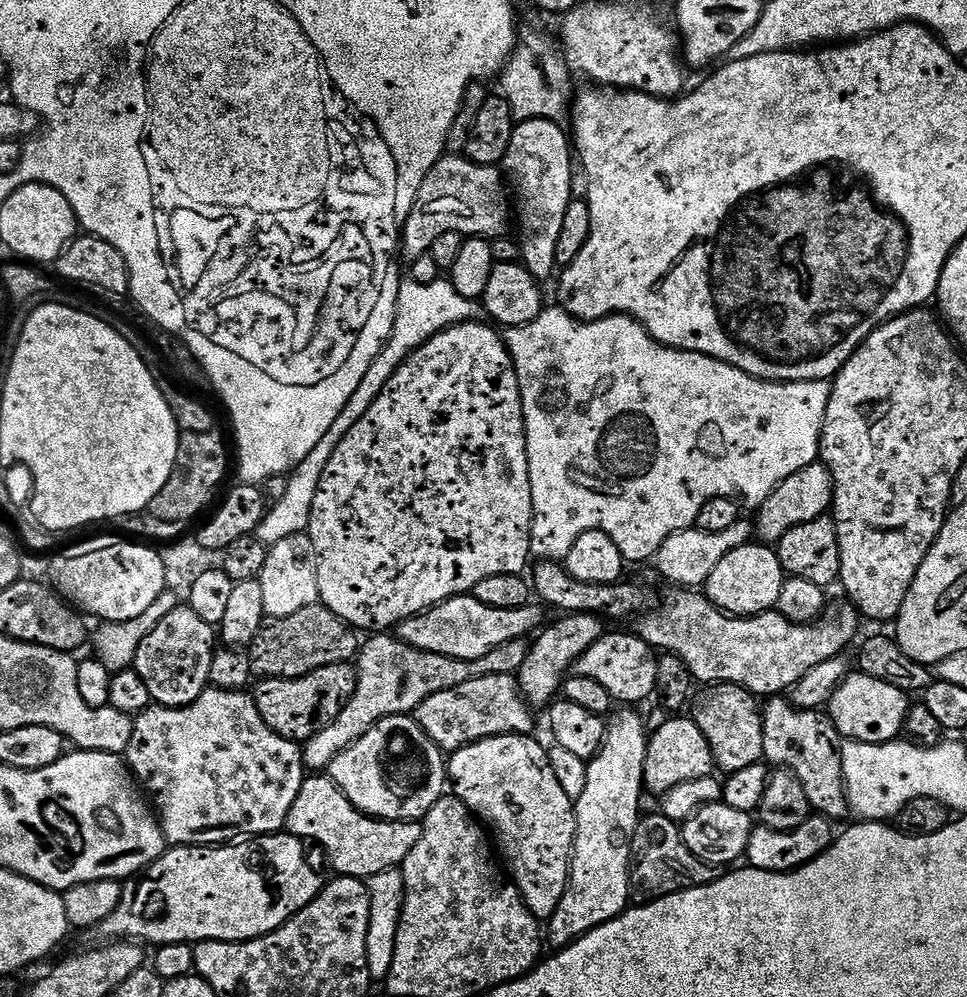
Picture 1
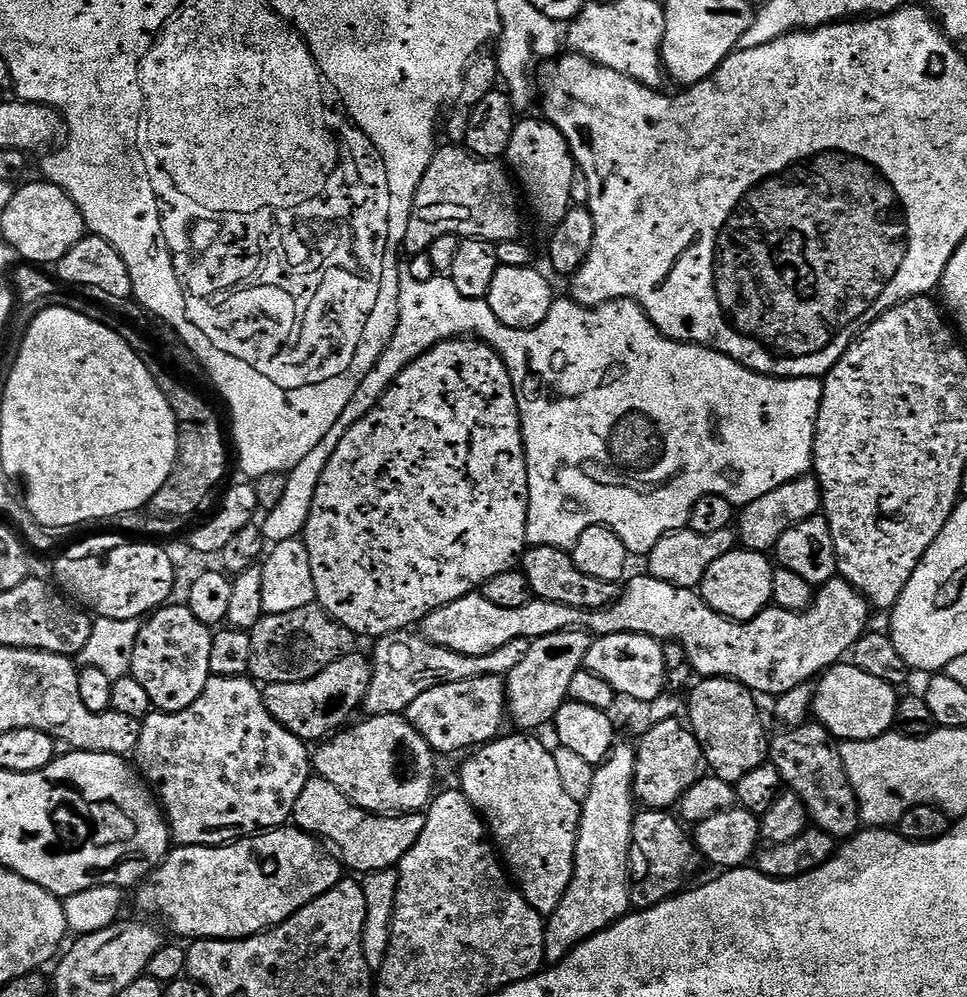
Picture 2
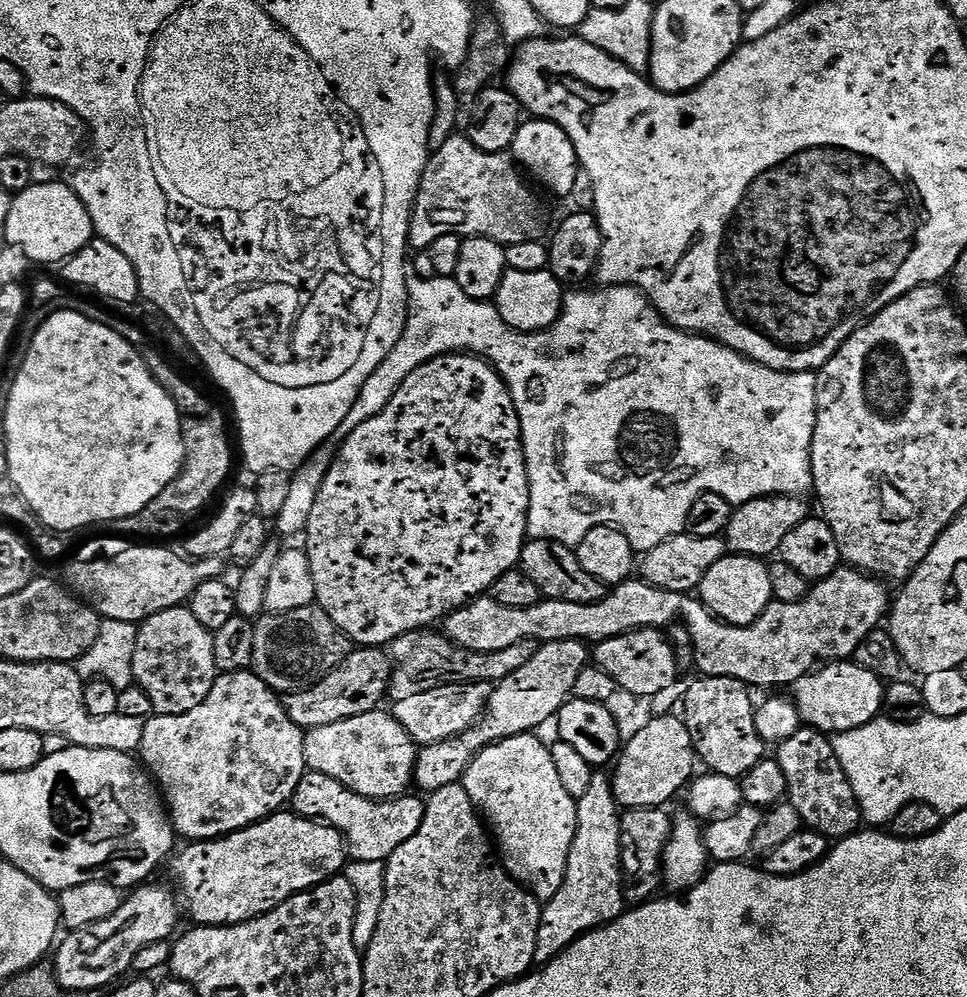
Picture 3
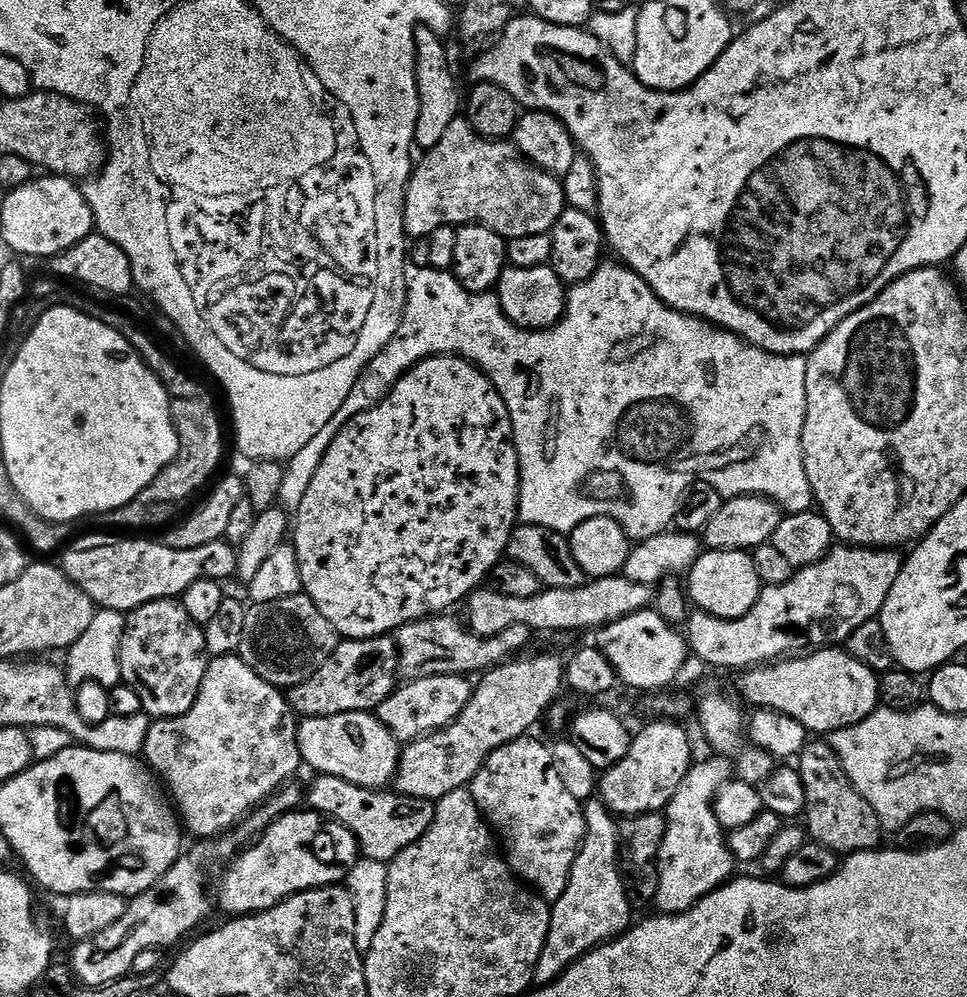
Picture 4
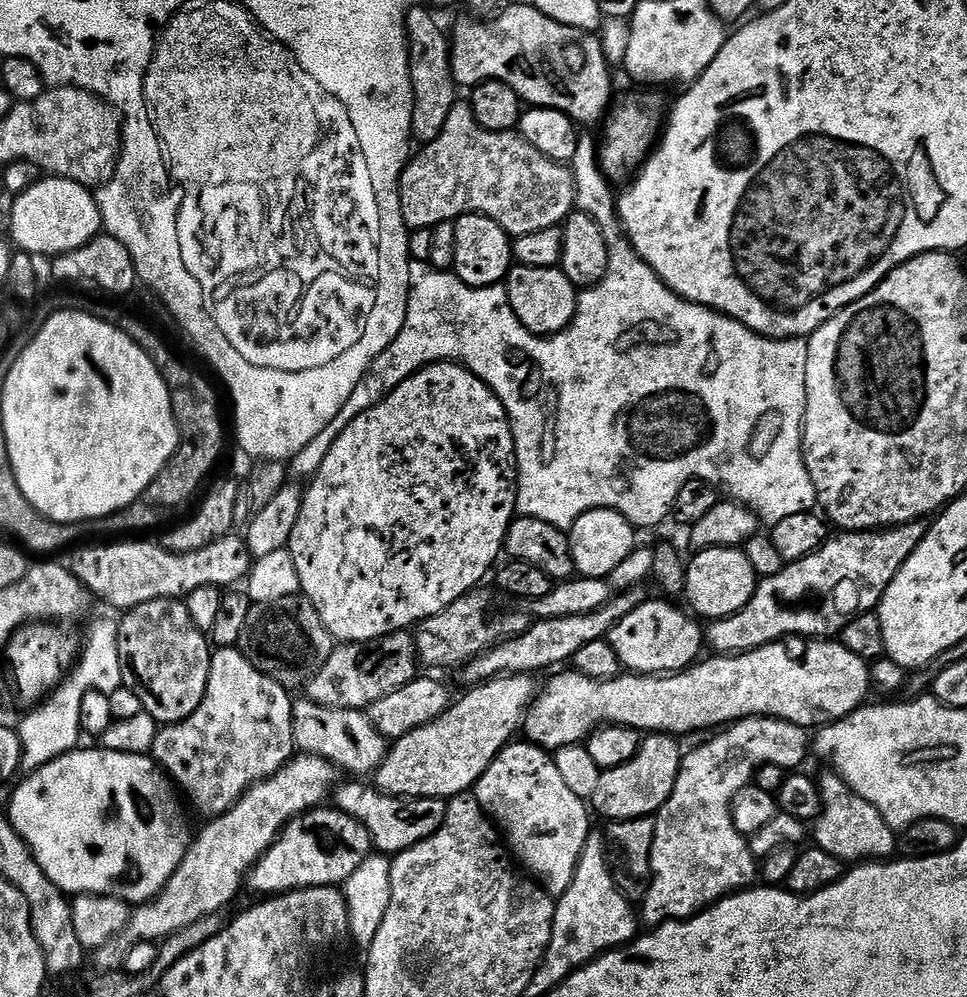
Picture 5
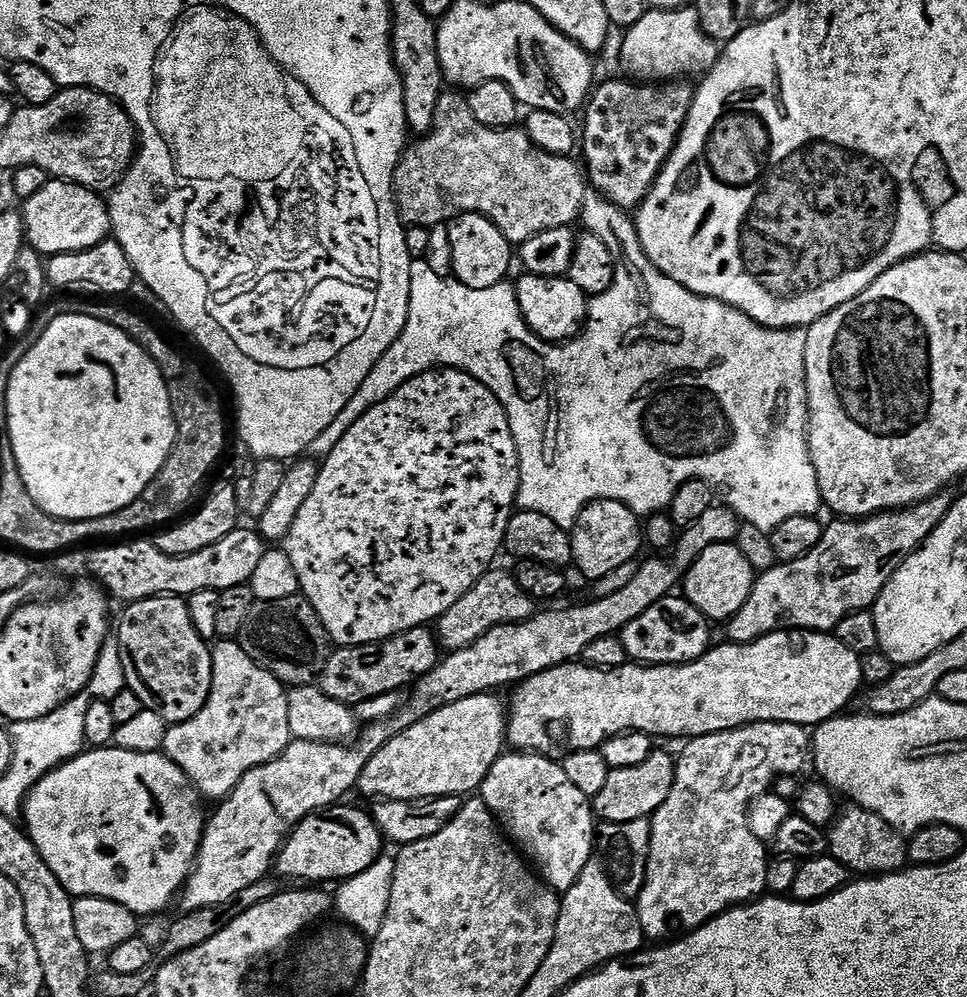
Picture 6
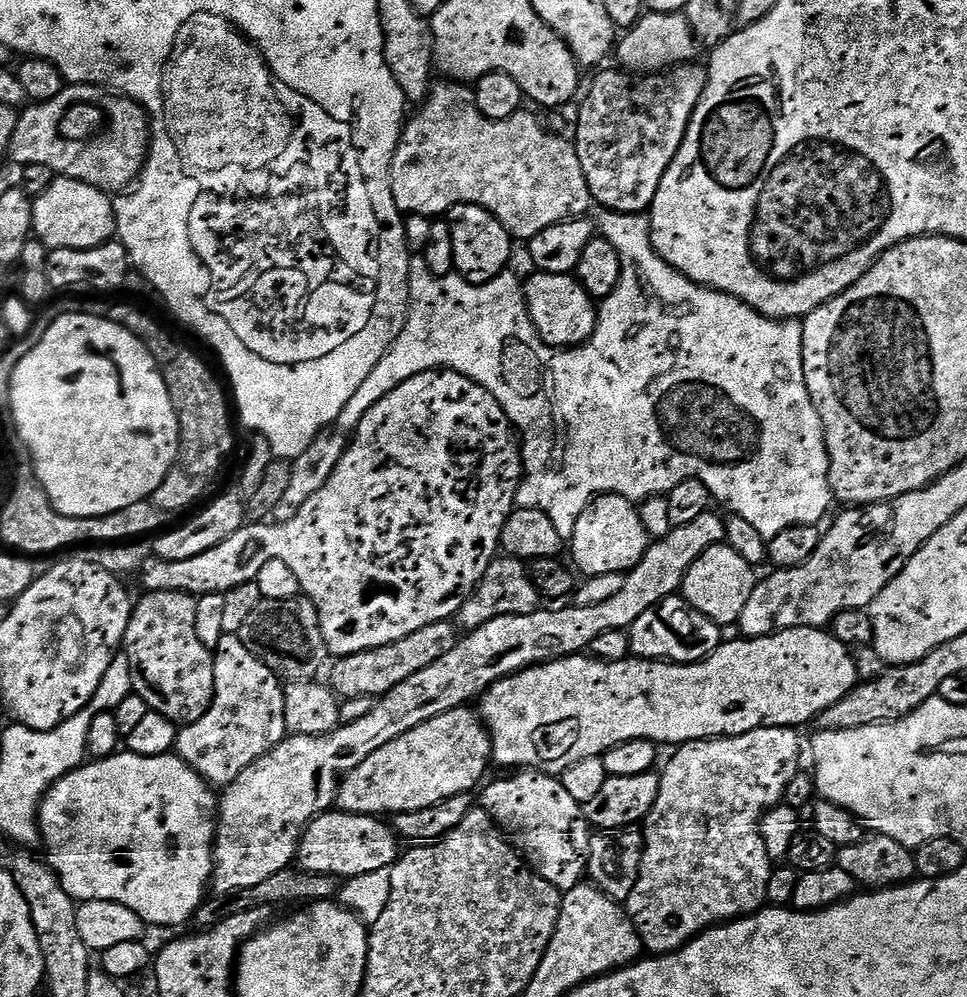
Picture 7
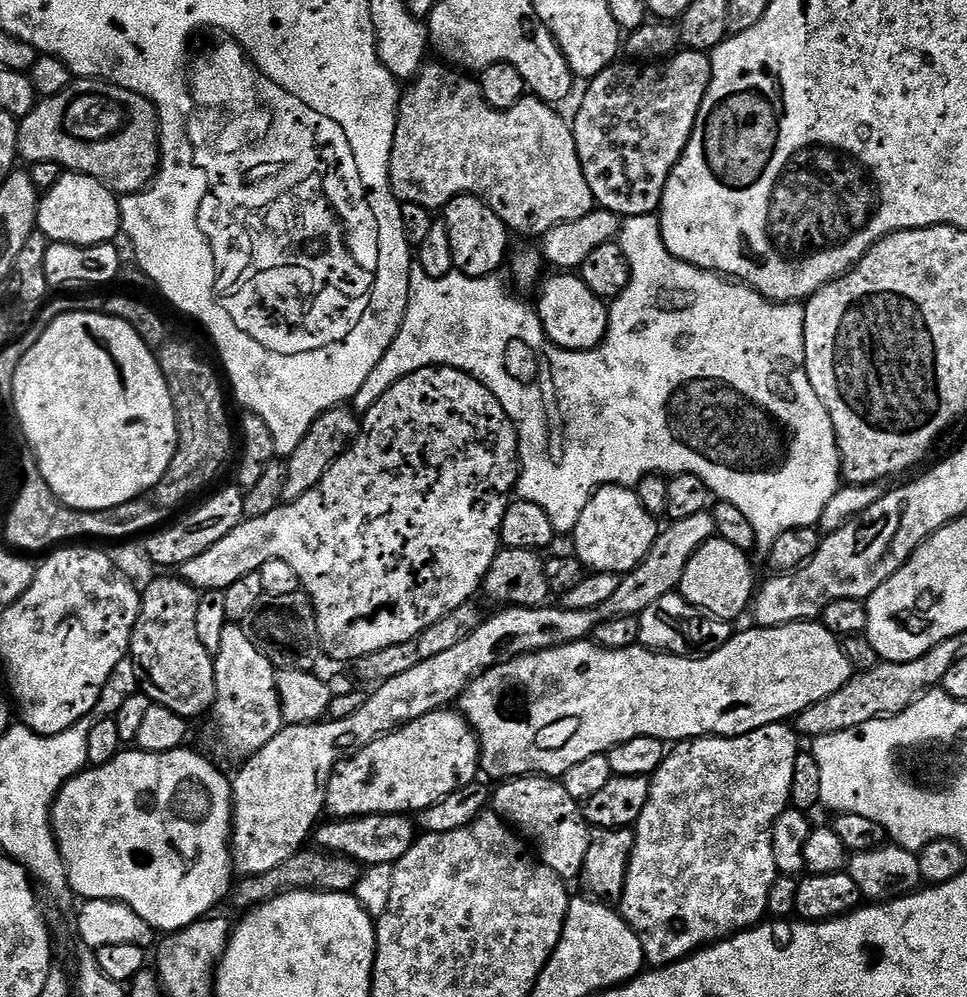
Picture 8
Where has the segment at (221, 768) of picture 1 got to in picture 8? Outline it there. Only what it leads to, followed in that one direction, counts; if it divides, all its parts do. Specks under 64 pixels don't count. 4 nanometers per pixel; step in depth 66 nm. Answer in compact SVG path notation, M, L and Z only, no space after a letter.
M229 622L222 630L222 642L214 659L216 703L210 709L210 717L216 723L216 748L222 755L243 762L286 727L276 689L278 669L246 638L243 627L236 622Z

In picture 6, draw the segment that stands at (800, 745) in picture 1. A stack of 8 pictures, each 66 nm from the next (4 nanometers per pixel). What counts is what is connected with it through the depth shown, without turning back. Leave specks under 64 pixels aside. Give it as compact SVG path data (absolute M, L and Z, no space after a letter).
M848 806L833 819L827 829L827 855L833 856L849 870L861 868L864 874L899 872L909 863L908 845L901 833L895 832L878 814L859 806Z

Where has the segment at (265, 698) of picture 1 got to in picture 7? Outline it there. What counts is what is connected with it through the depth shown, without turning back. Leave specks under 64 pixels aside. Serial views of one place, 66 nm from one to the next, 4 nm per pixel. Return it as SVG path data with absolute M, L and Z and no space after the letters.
M451 619L439 620L430 626L422 626L422 630L414 630L414 634L406 634L406 638L398 638L398 642L390 642L386 646L371 648L365 652L355 652L349 656L341 656L335 661L332 673L326 677L337 697L353 700L370 696L385 696L394 686L406 682L418 670L430 666L430 662L438 662L442 654L449 652L458 639L456 628Z

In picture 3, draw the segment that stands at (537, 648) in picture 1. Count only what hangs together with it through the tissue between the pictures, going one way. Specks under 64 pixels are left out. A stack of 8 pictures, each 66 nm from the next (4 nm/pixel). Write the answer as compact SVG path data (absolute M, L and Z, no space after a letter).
M545 640L541 648L525 664L517 663L512 672L491 689L487 708L475 726L446 742L425 744L416 754L415 787L421 793L431 794L442 786L459 784L472 759L484 748L511 736L535 733L551 721L572 696L574 678L589 663L590 648L583 640Z

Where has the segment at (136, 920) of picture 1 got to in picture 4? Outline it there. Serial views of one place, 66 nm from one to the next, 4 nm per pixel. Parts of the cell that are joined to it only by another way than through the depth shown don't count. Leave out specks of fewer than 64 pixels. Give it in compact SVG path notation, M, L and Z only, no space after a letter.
M293 810L279 816L266 831L260 833L255 842L249 843L227 865L226 871L228 873L225 874L224 881L220 884L218 908L224 912L229 912L227 914L229 917L239 918L250 916L253 912L264 912L288 896L293 896L296 892L309 892L311 888L324 888L327 884L340 884L347 881L348 871L362 856L360 843L356 840L356 836L345 824L322 816L319 812L300 811Z

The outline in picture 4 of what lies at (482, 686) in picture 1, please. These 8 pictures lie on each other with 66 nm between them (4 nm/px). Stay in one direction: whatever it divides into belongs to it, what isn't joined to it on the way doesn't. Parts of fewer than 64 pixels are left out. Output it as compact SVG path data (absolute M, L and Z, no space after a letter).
M438 675L422 677L419 680L409 679L389 694L386 702L375 708L374 714L395 734L401 745L407 746L418 738L450 726L450 722L454 722L458 714L466 710L473 695L474 684L467 675Z

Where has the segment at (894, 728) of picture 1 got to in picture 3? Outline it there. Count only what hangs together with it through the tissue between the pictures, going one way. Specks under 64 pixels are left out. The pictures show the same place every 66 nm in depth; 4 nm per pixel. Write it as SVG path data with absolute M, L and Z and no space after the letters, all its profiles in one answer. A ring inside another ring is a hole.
M844 658L820 667L809 671L791 685L791 699L796 705L801 721L807 727L814 728L817 732L835 734L866 726L881 715L885 685L880 677L862 665ZM824 666L825 668L820 668Z

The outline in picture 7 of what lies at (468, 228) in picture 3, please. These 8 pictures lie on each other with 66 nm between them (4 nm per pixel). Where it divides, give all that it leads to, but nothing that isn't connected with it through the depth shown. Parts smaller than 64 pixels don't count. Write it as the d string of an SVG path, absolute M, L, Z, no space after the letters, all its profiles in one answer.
M440 82L444 84L433 83L428 91L428 95L417 107L416 113L411 113L410 119L405 123L404 130L400 134L400 141L394 150L394 158L392 159L392 193L394 194L394 202L398 206L398 210L402 214L407 215L424 215L429 218L443 217L450 209L459 204L477 204L485 208L490 214L494 214L494 218L498 218L498 222L502 222L502 226L517 241L529 242L536 235L542 233L548 227L564 221L574 220L585 215L584 212L588 207L593 207L594 201L590 194L590 186L586 182L586 174L582 174L582 162L578 162L578 154L576 153L576 145L571 139L555 140L552 136L544 133L544 128L540 125L540 120L536 116L531 116L527 110L521 110L513 114L505 120L491 120L486 118L476 109L476 101L474 92L471 87L465 86L460 82Z

